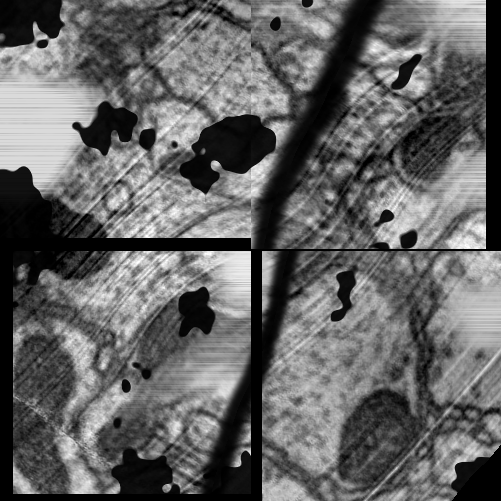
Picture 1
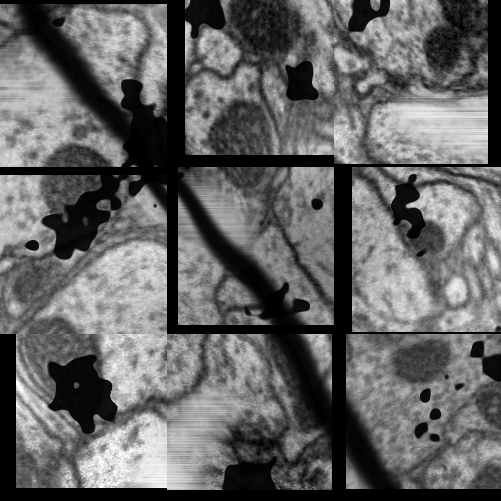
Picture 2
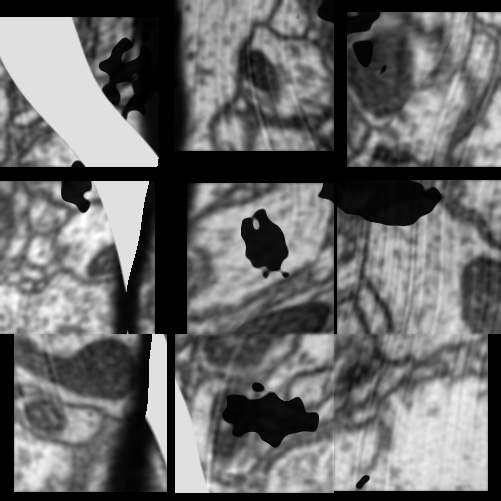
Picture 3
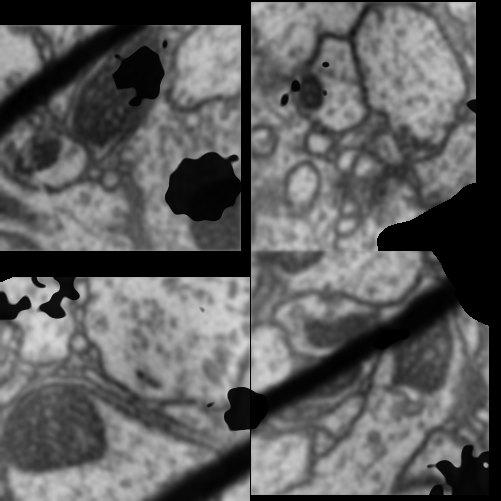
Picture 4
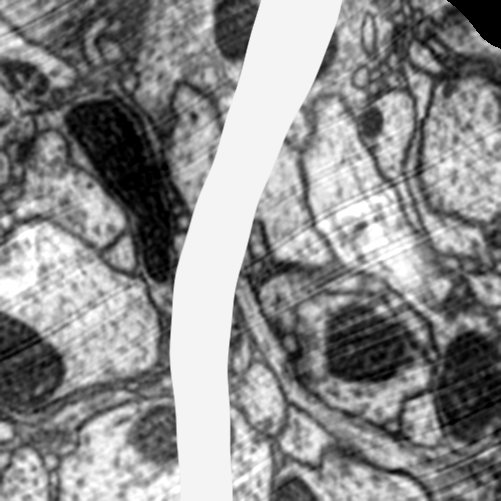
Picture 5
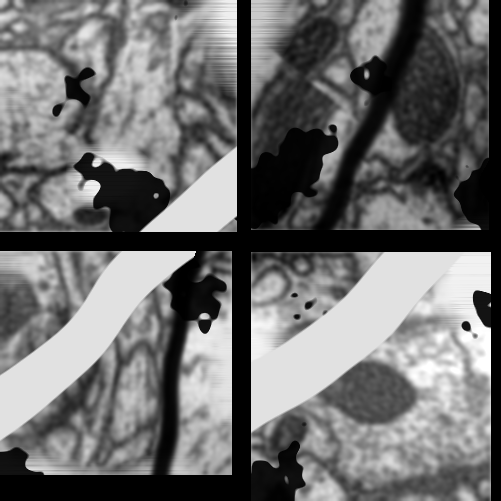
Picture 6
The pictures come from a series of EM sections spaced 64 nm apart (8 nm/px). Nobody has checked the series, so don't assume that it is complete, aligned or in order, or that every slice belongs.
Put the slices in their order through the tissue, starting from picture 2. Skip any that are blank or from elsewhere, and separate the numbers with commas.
2, 5, 6, 4, 1, 3

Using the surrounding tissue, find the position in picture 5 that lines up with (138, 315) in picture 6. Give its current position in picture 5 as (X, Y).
(308, 450)

